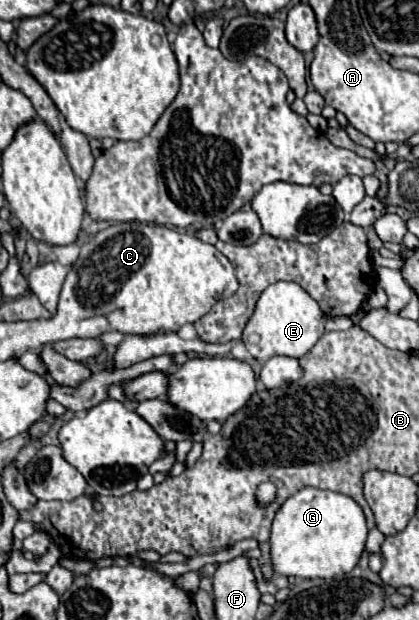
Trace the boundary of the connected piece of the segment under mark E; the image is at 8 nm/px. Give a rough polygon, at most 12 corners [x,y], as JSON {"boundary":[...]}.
{"boundary":[[305,289],[261,293],[241,341],[261,363],[299,359],[327,317]]}

